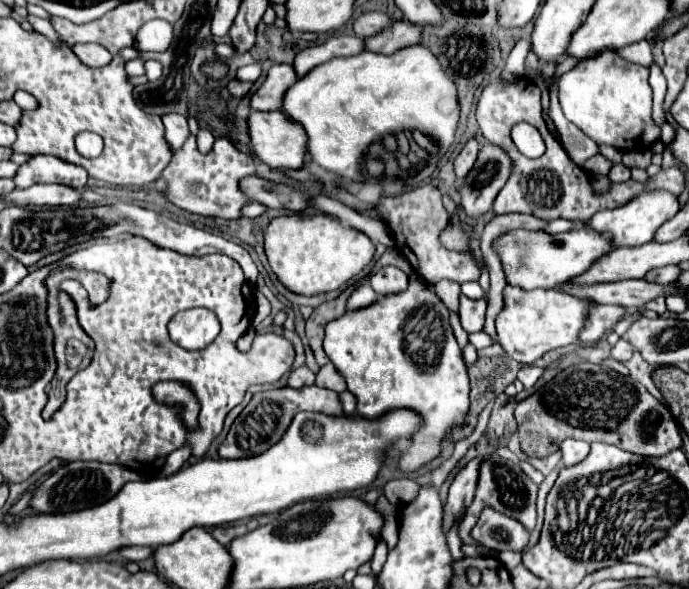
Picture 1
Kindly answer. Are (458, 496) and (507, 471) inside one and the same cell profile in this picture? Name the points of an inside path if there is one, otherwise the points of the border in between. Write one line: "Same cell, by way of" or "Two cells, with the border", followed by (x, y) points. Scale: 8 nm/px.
Two cells, with the border (460, 517), (465, 515), (466, 510), (470, 507), (470, 504), (474, 499), (479, 476), (479, 469), (481, 469), (483, 457)

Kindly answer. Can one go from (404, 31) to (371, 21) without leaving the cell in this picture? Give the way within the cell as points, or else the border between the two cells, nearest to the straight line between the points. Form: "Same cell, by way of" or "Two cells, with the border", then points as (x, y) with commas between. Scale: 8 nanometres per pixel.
Two cells, with the border (364, 39), (370, 36), (375, 36), (376, 34), (383, 32), (384, 30), (388, 30), (388, 28), (391, 28), (394, 25), (394, 22), (396, 20)

